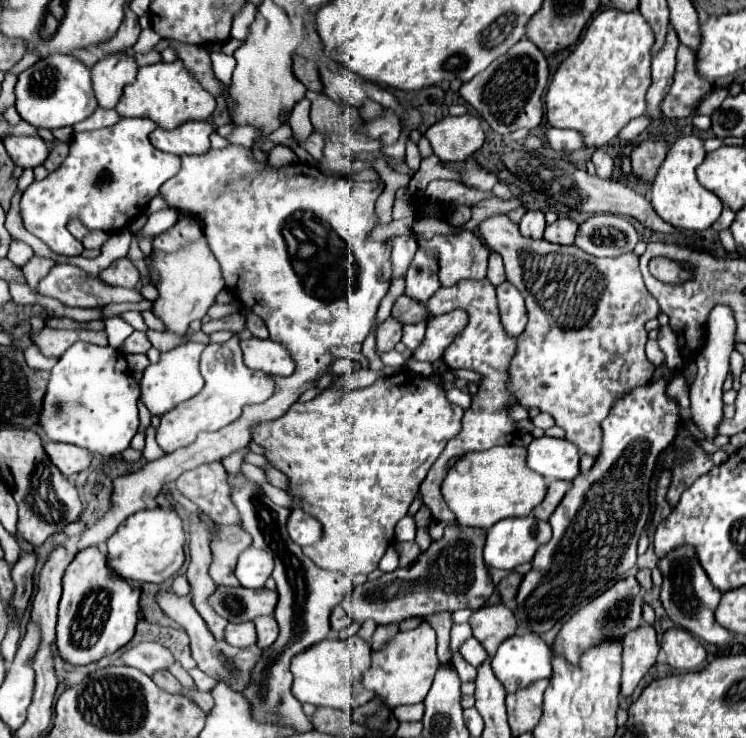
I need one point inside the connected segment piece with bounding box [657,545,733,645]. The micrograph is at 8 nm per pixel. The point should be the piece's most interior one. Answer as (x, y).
(689, 598)

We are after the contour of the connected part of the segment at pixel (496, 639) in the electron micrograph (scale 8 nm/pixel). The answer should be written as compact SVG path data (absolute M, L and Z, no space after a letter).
M505 605L481 607L469 619L469 623L473 627L473 637L479 639L479 643L487 649L491 657L495 655L497 647L517 631L515 613Z

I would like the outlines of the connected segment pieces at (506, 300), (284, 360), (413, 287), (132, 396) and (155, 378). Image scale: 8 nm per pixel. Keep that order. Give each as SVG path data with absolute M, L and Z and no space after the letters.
M505 281L503 285L497 287L497 303L505 333L509 337L519 337L527 325L527 309L523 295L515 289L515 285Z
M251 337L241 341L241 351L247 367L267 375L291 375L295 371L295 361L291 361L287 349L271 339Z
M419 249L407 271L407 295L415 297L417 301L429 301L431 295L441 287L437 271L439 267L435 255Z
M77 341L51 369L39 425L51 441L85 447L99 455L117 455L129 447L137 433L137 399L139 383L121 351Z
M193 341L183 343L183 345L167 351L167 353L161 353L159 363L149 365L143 371L141 401L151 411L151 415L161 417L163 413L171 411L175 405L191 399L193 395L197 395L203 389L203 377L199 373L199 357L201 357L203 349L205 349L203 343L193 343Z

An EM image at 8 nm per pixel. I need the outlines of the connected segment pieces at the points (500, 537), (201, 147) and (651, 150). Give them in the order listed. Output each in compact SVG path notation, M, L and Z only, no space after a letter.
M531 515L527 517L507 517L497 521L489 531L487 531L487 541L485 541L485 563L495 569L507 569L513 571L517 565L529 563L537 551L539 545L543 545L547 539L551 539L551 527L547 521L539 521Z
M187 121L173 131L155 129L151 143L165 153L173 155L203 155L209 151L209 135L213 133L209 121Z
M641 139L633 145L631 161L633 161L633 173L645 181L647 185L653 183L653 177L657 173L657 167L663 163L663 157L667 153L667 141L663 139Z

